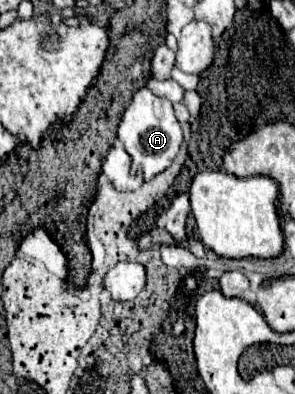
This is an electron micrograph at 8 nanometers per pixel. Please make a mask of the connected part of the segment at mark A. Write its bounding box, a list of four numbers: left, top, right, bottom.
[118,86,182,180]

